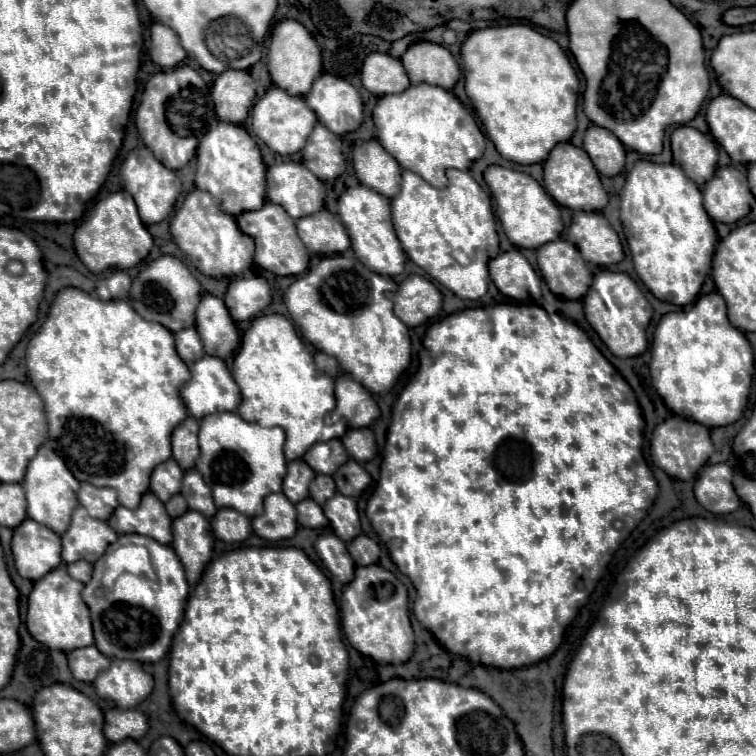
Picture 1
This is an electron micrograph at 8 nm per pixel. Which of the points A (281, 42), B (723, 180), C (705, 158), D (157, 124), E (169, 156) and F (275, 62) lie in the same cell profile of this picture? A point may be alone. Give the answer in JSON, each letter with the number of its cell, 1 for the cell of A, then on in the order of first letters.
{"A":1,"B":2,"C":3,"D":4,"E":4,"F":1}

